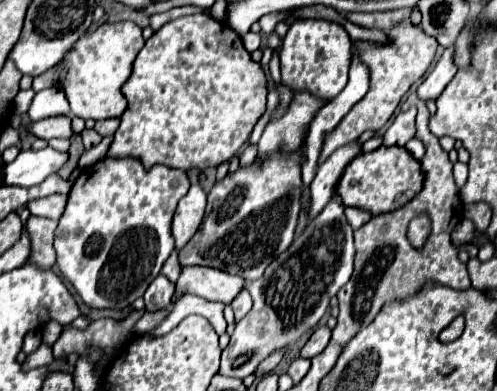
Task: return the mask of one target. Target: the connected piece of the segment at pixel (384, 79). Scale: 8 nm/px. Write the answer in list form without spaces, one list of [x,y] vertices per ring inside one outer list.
[[[402,21],[390,29],[388,45],[378,45],[378,43],[368,43],[368,41],[356,41],[354,45],[360,47],[360,55],[364,55],[364,61],[370,67],[370,91],[340,121],[340,127],[336,127],[336,131],[328,135],[328,139],[324,141],[324,151],[320,155],[320,163],[324,163],[324,159],[328,159],[328,153],[332,153],[336,147],[356,141],[366,129],[378,131],[392,117],[400,99],[410,89],[410,85],[426,73],[438,47],[436,39],[432,39],[430,35],[424,35],[424,31],[420,27],[414,27],[410,21]]]

